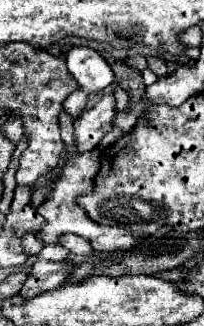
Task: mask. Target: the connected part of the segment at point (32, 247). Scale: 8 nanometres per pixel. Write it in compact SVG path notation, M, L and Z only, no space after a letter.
M26 232L26 234L22 236L22 248L24 248L24 252L26 252L28 256L38 256L40 250L44 248L44 242L42 242L36 234Z

